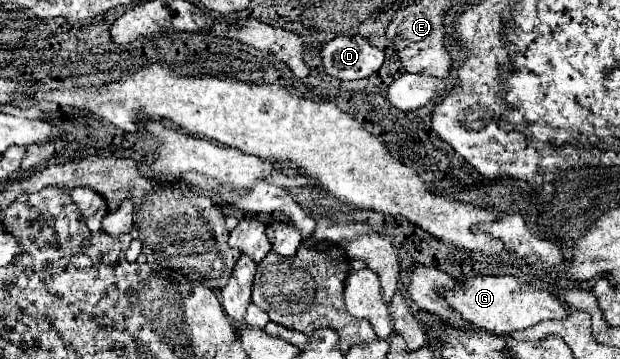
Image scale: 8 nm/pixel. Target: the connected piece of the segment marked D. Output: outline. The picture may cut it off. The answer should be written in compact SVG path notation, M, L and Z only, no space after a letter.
M338 36L322 46L322 62L334 78L360 80L382 66L384 52L362 36Z

